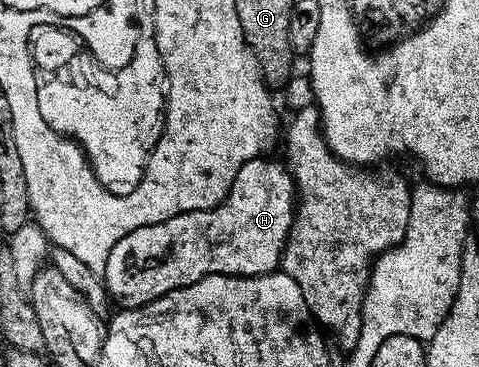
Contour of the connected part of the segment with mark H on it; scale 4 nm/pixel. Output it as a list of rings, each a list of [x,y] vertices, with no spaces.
[[[271,156],[249,160],[249,164],[245,164],[245,168],[241,168],[241,172],[237,172],[237,180],[233,180],[233,188],[229,188],[227,198],[221,204],[214,206],[213,209],[185,212],[184,214],[173,216],[169,220],[161,220],[161,224],[137,228],[133,232],[129,232],[129,236],[121,236],[121,240],[117,240],[117,244],[113,244],[113,252],[109,252],[109,260],[105,264],[101,275],[103,283],[110,294],[110,301],[119,308],[144,306],[153,300],[157,300],[161,296],[165,296],[169,292],[180,290],[189,284],[197,284],[197,280],[201,280],[205,276],[213,276],[214,274],[235,274],[238,278],[248,278],[249,276],[257,276],[258,274],[276,273],[276,271],[280,269],[283,261],[283,249],[285,248],[287,237],[291,231],[291,225],[295,219],[296,205],[297,195],[295,192],[295,182],[291,179],[290,170],[287,169],[282,161],[274,162]]]

